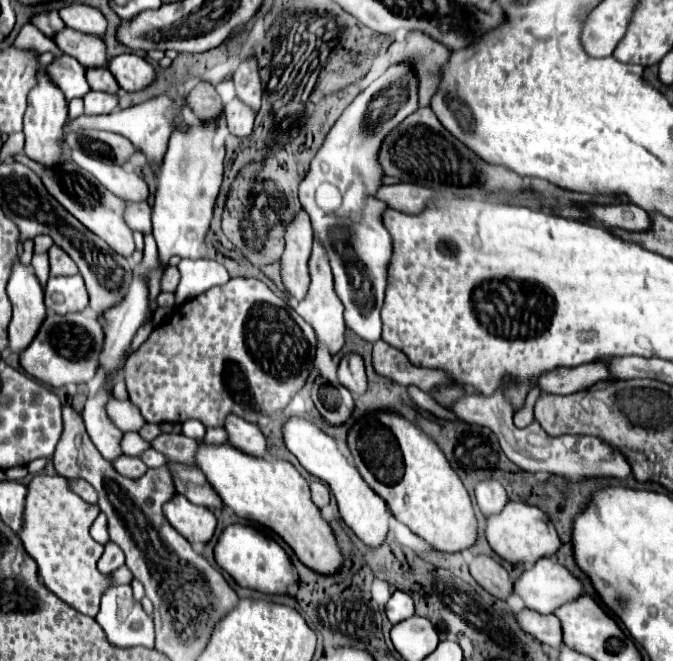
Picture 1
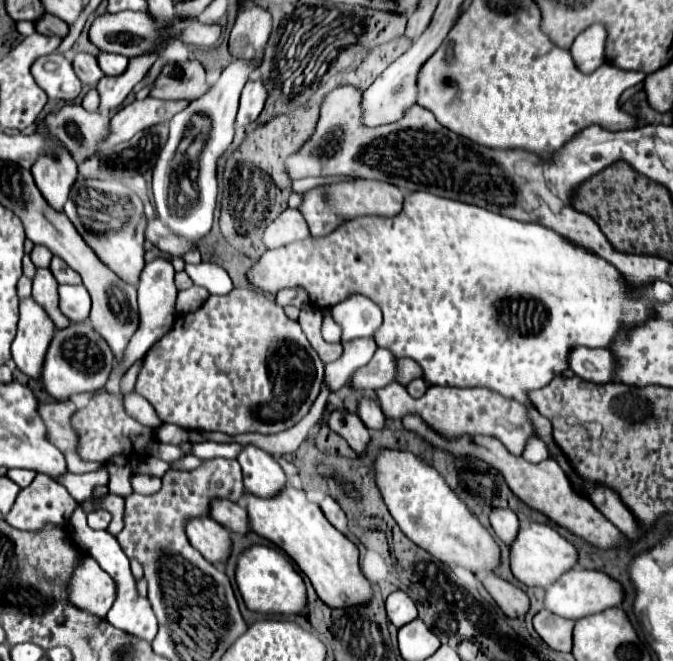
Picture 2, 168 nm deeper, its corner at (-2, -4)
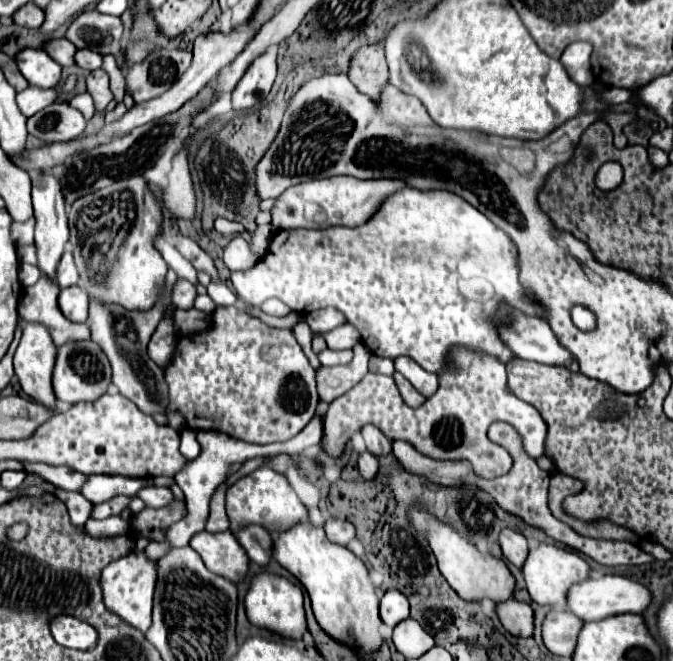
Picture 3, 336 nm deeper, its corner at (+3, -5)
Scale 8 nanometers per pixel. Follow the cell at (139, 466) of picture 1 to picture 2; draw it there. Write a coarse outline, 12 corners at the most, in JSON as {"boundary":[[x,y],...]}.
{"boundary":[[146,474],[130,478],[134,492],[158,492],[162,480]]}

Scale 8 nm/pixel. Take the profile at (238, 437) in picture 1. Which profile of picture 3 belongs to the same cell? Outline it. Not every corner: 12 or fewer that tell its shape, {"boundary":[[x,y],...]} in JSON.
{"boundary":[[257,469],[227,489],[229,531],[307,521],[285,479]]}

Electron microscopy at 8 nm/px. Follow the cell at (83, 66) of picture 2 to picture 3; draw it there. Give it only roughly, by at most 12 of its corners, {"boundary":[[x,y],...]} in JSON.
{"boundary":[[49,39],[43,51],[63,67],[75,65],[75,45],[67,39]]}

